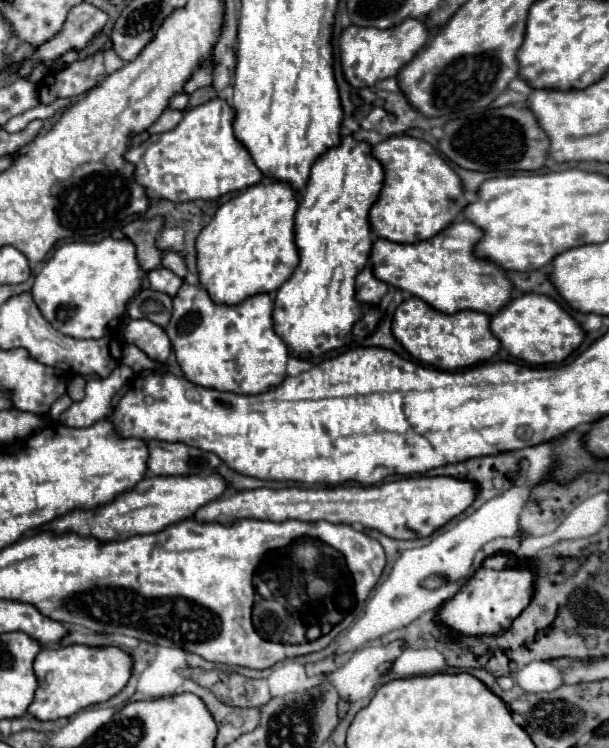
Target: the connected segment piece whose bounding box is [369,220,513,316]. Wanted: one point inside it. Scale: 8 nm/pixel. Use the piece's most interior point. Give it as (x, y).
(443, 272)

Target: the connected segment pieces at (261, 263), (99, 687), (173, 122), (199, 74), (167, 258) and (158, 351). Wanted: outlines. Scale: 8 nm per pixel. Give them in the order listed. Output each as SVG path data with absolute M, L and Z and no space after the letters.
M261 182L247 192L231 198L215 212L213 220L201 230L195 242L197 250L197 272L201 288L211 292L211 300L215 304L241 304L247 296L255 296L255 292L273 292L277 290L297 268L299 254L293 238L293 216L297 210L297 198L289 184L283 182Z
M67 646L67 648L43 648L33 660L33 672L41 686L35 690L35 700L29 704L27 712L37 720L59 720L77 714L79 710L107 702L111 696L119 694L129 676L133 660L121 648L91 648L91 646Z
M165 110L165 112L159 116L159 120L157 120L155 124L151 124L151 128L147 128L147 132L149 132L149 134L167 132L167 130L175 128L175 126L181 122L181 118L183 118L183 112L179 112L179 110Z
M199 68L191 74L191 78L183 84L183 92L191 94L193 90L201 88L201 86L209 86L211 84L211 68Z
M169 250L169 252L164 252L162 266L173 270L173 272L179 274L179 276L187 274L187 268L185 268L185 262L181 260L181 256L179 256L177 252L171 252L171 250Z
M127 320L123 336L129 344L139 346L151 360L159 364L163 364L171 352L171 342L165 330L149 320Z

